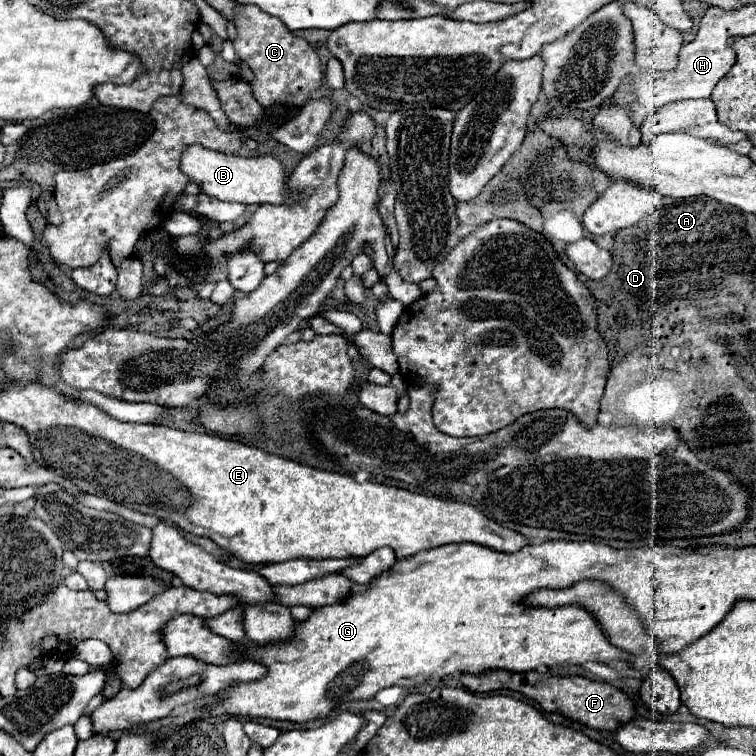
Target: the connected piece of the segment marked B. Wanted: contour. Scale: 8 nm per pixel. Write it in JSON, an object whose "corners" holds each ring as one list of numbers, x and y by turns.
{"corners":[[192,144,184,150,180,160,180,170,188,176,190,182,200,186,200,192,224,202,240,204,282,204,286,190,286,176,280,160,272,156,264,158,242,158,236,154,208,150,200,144]]}

